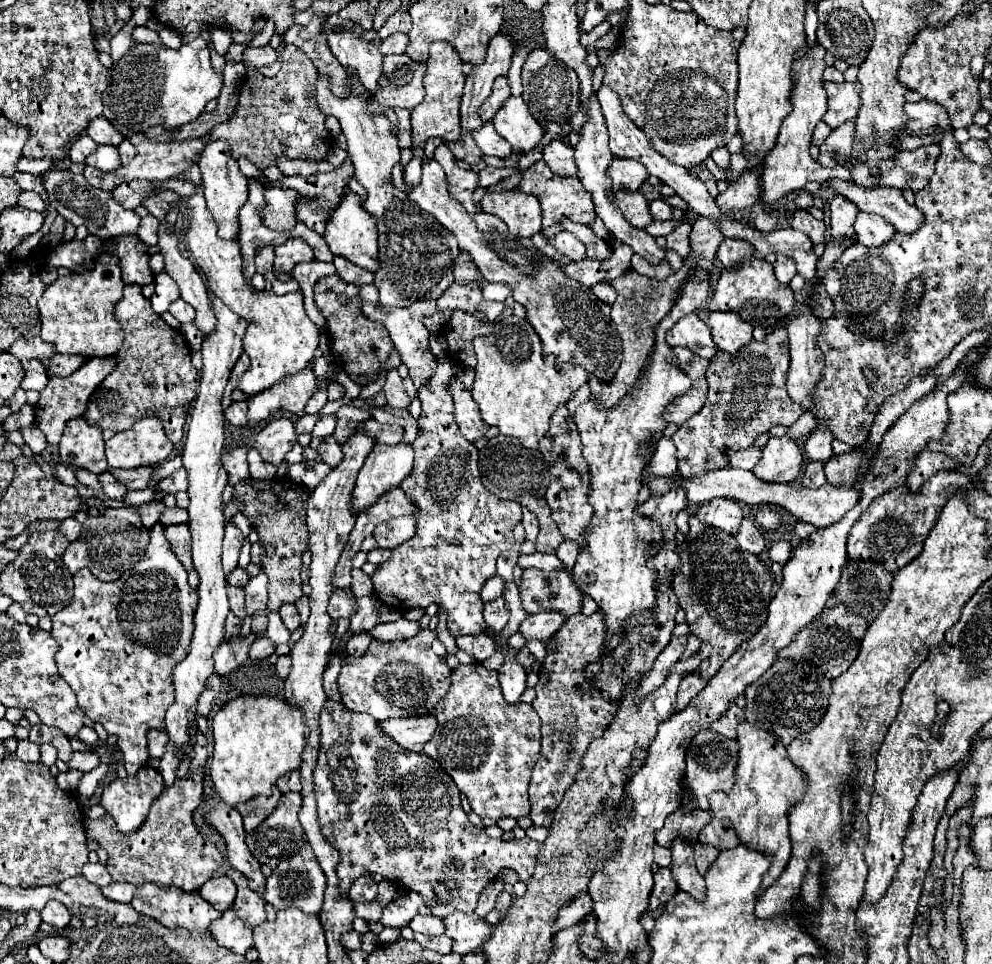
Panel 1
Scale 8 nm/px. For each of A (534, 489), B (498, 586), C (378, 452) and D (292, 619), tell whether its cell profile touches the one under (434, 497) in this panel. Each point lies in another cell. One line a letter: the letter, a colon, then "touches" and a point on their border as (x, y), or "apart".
A: touches (489, 490)
B: touches (482, 588)
C: touches (412, 465)
D: apart

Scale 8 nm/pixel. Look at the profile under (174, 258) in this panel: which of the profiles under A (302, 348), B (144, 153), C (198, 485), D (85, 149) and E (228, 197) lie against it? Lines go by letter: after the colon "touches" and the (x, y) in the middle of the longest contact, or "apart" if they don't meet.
A: touches (193, 263)
B: apart
C: touches (213, 315)
D: apart
E: apart

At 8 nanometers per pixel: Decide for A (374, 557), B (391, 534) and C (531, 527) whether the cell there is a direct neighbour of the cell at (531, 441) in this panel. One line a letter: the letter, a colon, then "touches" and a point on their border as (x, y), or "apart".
A: apart
B: apart
C: apart

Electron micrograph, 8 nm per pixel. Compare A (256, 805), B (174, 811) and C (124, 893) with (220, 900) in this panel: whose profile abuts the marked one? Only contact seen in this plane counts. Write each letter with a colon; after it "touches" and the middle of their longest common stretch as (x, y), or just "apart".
A: apart
B: touches (205, 882)
C: apart

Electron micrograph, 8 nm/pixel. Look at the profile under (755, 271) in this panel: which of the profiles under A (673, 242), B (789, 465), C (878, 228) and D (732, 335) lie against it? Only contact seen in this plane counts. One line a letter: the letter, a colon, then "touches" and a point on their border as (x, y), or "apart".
A: apart
B: apart
C: apart
D: touches (737, 313)

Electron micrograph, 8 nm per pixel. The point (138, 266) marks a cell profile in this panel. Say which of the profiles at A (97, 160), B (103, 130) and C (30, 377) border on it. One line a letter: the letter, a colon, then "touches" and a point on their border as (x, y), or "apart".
A: apart
B: apart
C: apart

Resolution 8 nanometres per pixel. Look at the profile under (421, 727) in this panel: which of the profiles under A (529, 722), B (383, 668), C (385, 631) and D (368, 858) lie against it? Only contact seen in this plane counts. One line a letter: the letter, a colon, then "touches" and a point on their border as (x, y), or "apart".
A: touches (432, 733)
B: touches (406, 716)
C: apart
D: touches (396, 741)

